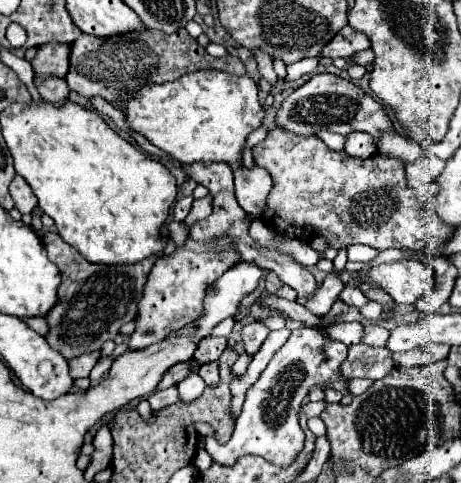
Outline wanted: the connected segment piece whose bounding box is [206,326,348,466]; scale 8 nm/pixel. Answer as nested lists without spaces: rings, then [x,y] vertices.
[[[300,326],[292,330],[288,342],[276,356],[282,358],[280,372],[276,370],[274,376],[272,358],[260,378],[248,388],[244,408],[236,420],[232,438],[226,444],[220,444],[214,437],[206,437],[206,450],[214,462],[236,464],[236,460],[244,454],[258,454],[276,466],[288,466],[304,444],[304,432],[300,432],[298,412],[310,388],[324,386],[334,388],[342,394],[348,392],[348,380],[340,376],[340,366],[348,356],[348,346],[340,344],[338,340],[328,340],[328,336],[324,336],[324,328]]]

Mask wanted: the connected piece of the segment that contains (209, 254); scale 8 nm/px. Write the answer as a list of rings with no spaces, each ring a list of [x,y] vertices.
[[[220,238],[208,244],[186,240],[184,248],[176,250],[170,256],[160,256],[150,270],[144,298],[138,304],[138,322],[136,330],[130,336],[130,348],[140,350],[150,344],[164,340],[170,332],[180,330],[184,324],[194,322],[202,312],[202,302],[206,296],[206,286],[216,282],[240,256],[232,248],[232,240]]]

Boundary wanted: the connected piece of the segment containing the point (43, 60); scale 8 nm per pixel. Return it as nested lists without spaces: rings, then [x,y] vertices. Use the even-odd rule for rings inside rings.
[[[42,44],[36,50],[36,56],[32,60],[32,68],[38,74],[56,74],[66,76],[68,74],[68,56],[70,56],[70,44]]]

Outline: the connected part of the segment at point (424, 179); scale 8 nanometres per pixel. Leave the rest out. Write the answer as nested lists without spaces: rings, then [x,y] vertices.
[[[428,154],[420,160],[416,160],[414,164],[406,166],[406,178],[408,178],[408,186],[418,188],[422,184],[428,184],[432,180],[438,180],[440,174],[444,170],[444,160]]]

